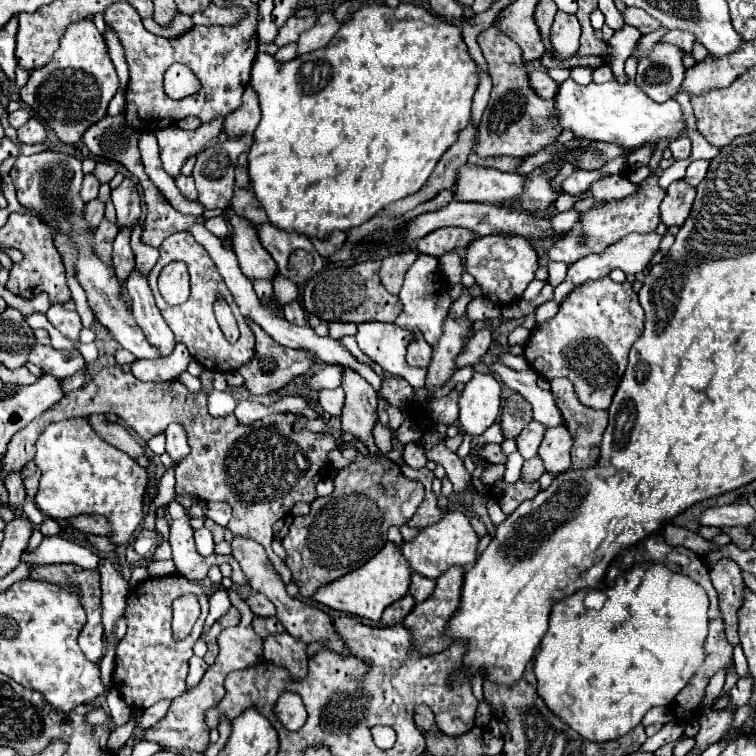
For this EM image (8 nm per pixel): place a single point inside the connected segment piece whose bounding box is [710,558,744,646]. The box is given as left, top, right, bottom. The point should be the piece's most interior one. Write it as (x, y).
(726, 577)

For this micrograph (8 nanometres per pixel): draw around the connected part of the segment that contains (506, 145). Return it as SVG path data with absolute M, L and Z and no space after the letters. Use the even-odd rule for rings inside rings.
M494 24L484 32L480 32L478 44L488 62L494 86L490 102L484 110L484 118L480 122L480 142L474 146L476 154L480 158L488 156L528 158L546 148L548 144L554 144L556 138L560 136L560 128L552 128L552 124L548 124L548 112L552 112L554 100L540 100L536 92L532 92L532 86L528 84L526 60L522 58L520 46L504 32L500 32Z

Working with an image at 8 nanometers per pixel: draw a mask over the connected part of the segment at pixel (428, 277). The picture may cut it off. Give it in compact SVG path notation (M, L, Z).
M420 254L418 260L410 266L410 270L406 272L406 280L404 286L398 294L398 298L404 304L402 314L396 318L396 324L404 330L420 330L422 336L426 338L426 342L430 346L434 346L438 342L438 338L442 336L442 324L444 318L450 310L450 296L448 296L448 282L444 280L444 276L438 270L438 260L434 256L428 254Z

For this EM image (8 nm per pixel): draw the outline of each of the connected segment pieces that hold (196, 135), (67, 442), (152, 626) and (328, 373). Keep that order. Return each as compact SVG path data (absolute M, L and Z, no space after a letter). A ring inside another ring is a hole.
M224 118L210 120L208 124L200 124L200 128L196 130L180 130L180 128L158 130L156 138L160 144L160 158L164 170L172 178L176 178L186 158L198 154L210 140L218 138L222 130L224 130Z
M70 418L64 422L54 422L50 424L38 438L36 442L36 464L42 470L42 480L40 480L40 490L36 494L36 504L38 508L58 520L70 520L80 514L102 514L112 522L112 540L118 546L124 546L134 530L142 524L144 520L144 492L148 490L148 472L146 468L138 466L134 458L128 454L120 452L118 448L112 448L108 442L100 440L94 430L88 424L88 418Z
M172 574L172 576L160 576L160 578L146 578L138 586L130 588L126 602L128 606L124 616L128 622L128 632L118 644L116 670L112 674L112 682L116 682L120 696L130 708L150 708L152 704L164 698L174 700L176 696L182 696L186 692L184 680L188 674L188 660L192 658L192 646L200 638L204 620L208 616L208 594L202 590L198 582L190 582L188 578L180 574ZM188 592L198 596L202 606L202 616L196 622L192 634L186 640L176 642L170 634L172 602L174 598Z
M334 364L334 366L324 366L322 370L318 370L308 380L308 386L318 392L322 388L338 388L340 382L342 382L342 366Z

